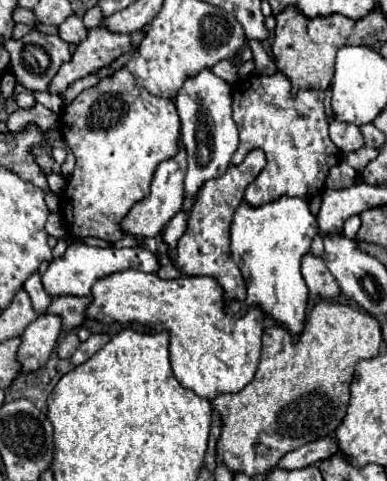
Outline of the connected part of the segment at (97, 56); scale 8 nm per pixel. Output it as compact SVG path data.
M104 27L90 29L88 37L82 43L78 43L76 51L72 53L72 59L66 65L62 65L54 81L50 81L48 93L64 97L64 91L74 81L90 73L96 73L102 67L108 67L112 59L118 59L124 51L132 49L142 39L144 39L142 31L136 31L132 35L116 35Z

